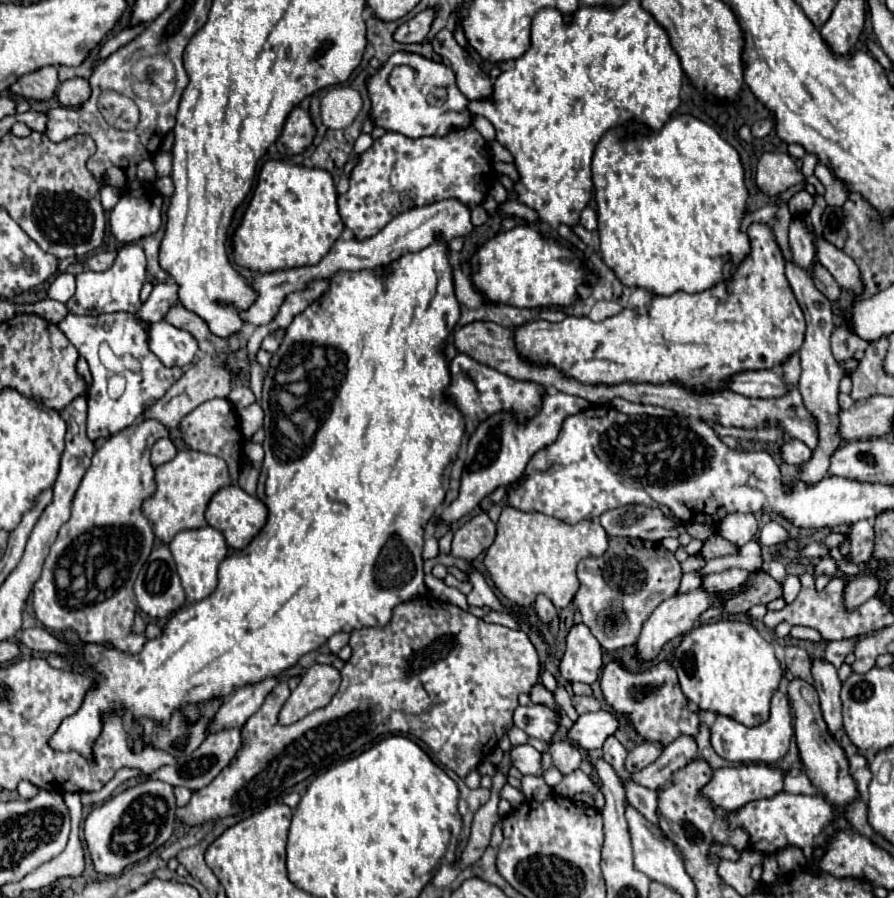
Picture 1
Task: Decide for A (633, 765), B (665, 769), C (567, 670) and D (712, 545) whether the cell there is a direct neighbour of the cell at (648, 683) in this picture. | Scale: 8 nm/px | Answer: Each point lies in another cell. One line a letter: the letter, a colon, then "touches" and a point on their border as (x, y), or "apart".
A: touches (655, 740)
B: touches (679, 736)
C: touches (601, 670)
D: apart

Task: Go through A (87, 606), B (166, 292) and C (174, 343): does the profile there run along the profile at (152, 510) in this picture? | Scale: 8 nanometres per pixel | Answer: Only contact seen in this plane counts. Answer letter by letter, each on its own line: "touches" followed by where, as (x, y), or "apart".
A: touches (143, 504)
B: apart
C: apart

